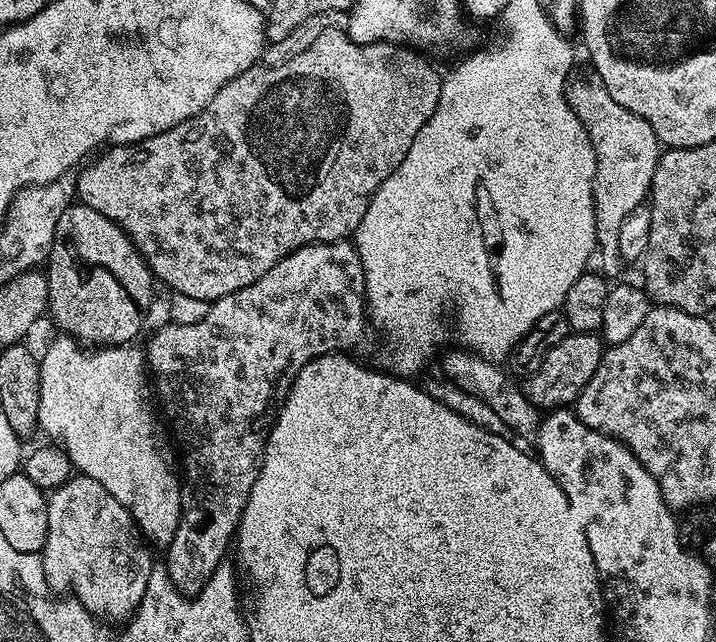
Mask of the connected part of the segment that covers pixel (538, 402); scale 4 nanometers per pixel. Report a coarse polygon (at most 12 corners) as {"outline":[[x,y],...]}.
{"outline":[[572,332],[523,381],[539,410],[575,405],[602,362],[595,332]]}

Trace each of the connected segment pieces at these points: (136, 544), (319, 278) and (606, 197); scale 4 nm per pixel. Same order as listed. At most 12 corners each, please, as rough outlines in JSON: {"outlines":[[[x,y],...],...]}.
{"outlines":[[[81,474],[53,489],[48,587],[129,619],[154,567],[133,516]],[[355,243],[307,244],[146,345],[182,457],[166,547],[225,559],[302,366],[366,328]],[[595,70],[564,97],[594,146],[597,241],[649,199],[662,145]]]}

